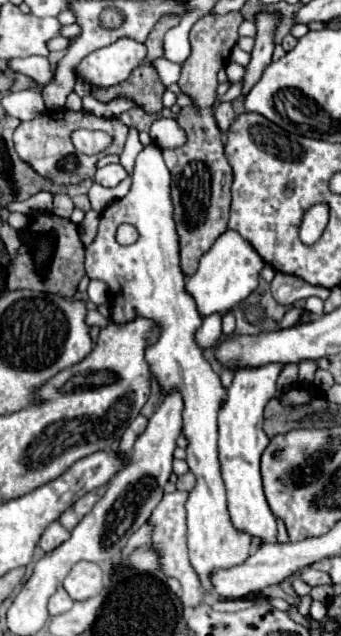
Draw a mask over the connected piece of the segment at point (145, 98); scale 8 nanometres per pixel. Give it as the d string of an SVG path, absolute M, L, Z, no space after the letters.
M141 64L129 80L111 86L111 88L95 88L91 90L91 96L95 96L99 102L109 102L113 98L127 98L137 108L141 108L147 114L159 114L163 110L161 96L165 92L165 86L159 80L157 70L151 64Z

